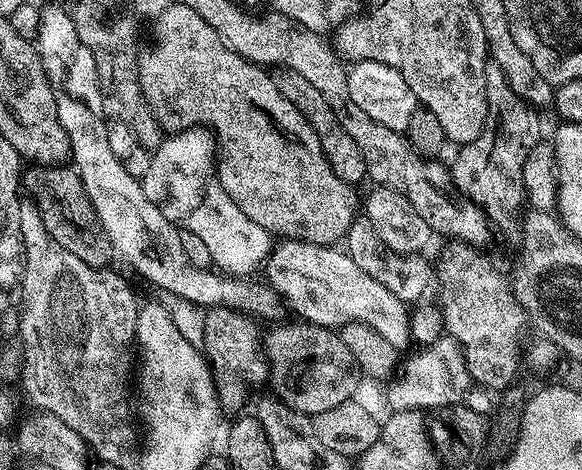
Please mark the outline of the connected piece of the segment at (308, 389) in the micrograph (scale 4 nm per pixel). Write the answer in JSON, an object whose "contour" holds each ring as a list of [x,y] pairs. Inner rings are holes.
{"contour":[[[301,319],[291,322],[270,335],[269,380],[278,388],[276,396],[288,407],[307,415],[332,411],[332,407],[340,407],[340,403],[351,400],[360,380],[352,351],[340,343],[333,328]]]}

